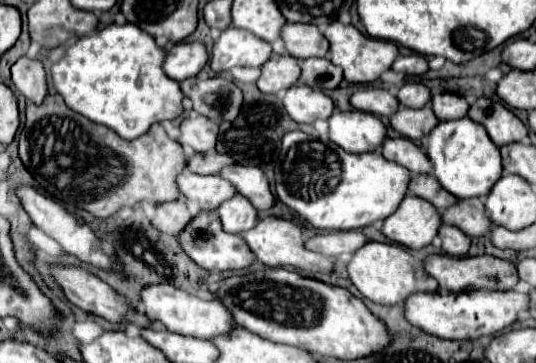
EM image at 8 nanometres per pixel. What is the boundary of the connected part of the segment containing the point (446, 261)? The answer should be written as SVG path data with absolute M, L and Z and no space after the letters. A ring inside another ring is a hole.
M430 255L426 261L426 271L440 283L442 289L460 293L468 289L496 289L496 291L508 291L518 285L518 271L516 265L504 259L496 259L492 255L482 257L448 257L448 255Z

